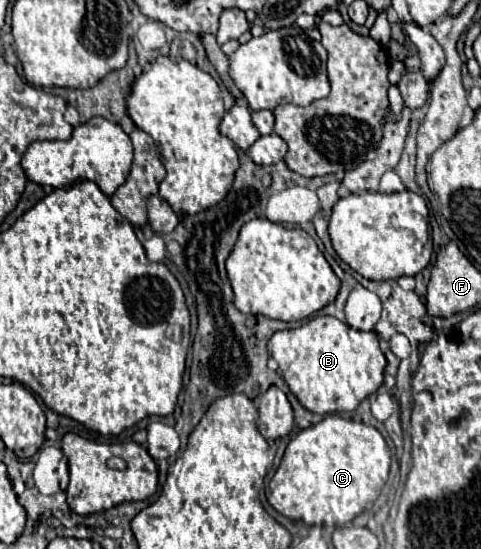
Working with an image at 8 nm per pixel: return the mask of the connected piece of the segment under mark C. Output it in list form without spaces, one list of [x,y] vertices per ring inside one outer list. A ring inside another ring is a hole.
[[[337,414],[301,430],[287,446],[285,456],[269,482],[269,504],[291,520],[327,526],[351,522],[373,502],[389,476],[389,448],[377,428],[345,420]]]

